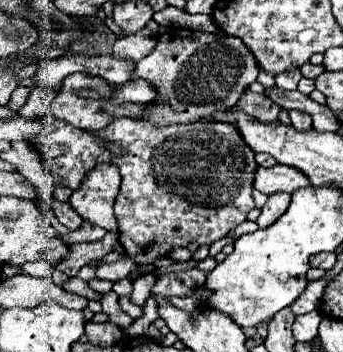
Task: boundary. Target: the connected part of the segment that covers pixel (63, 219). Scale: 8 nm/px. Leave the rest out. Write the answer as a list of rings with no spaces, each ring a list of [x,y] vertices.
[[[53,199],[51,205],[53,205],[53,211],[55,211],[55,215],[57,215],[57,219],[59,219],[61,225],[65,225],[69,231],[77,231],[77,229],[81,229],[83,219],[71,209],[69,203],[61,203],[61,201]]]

